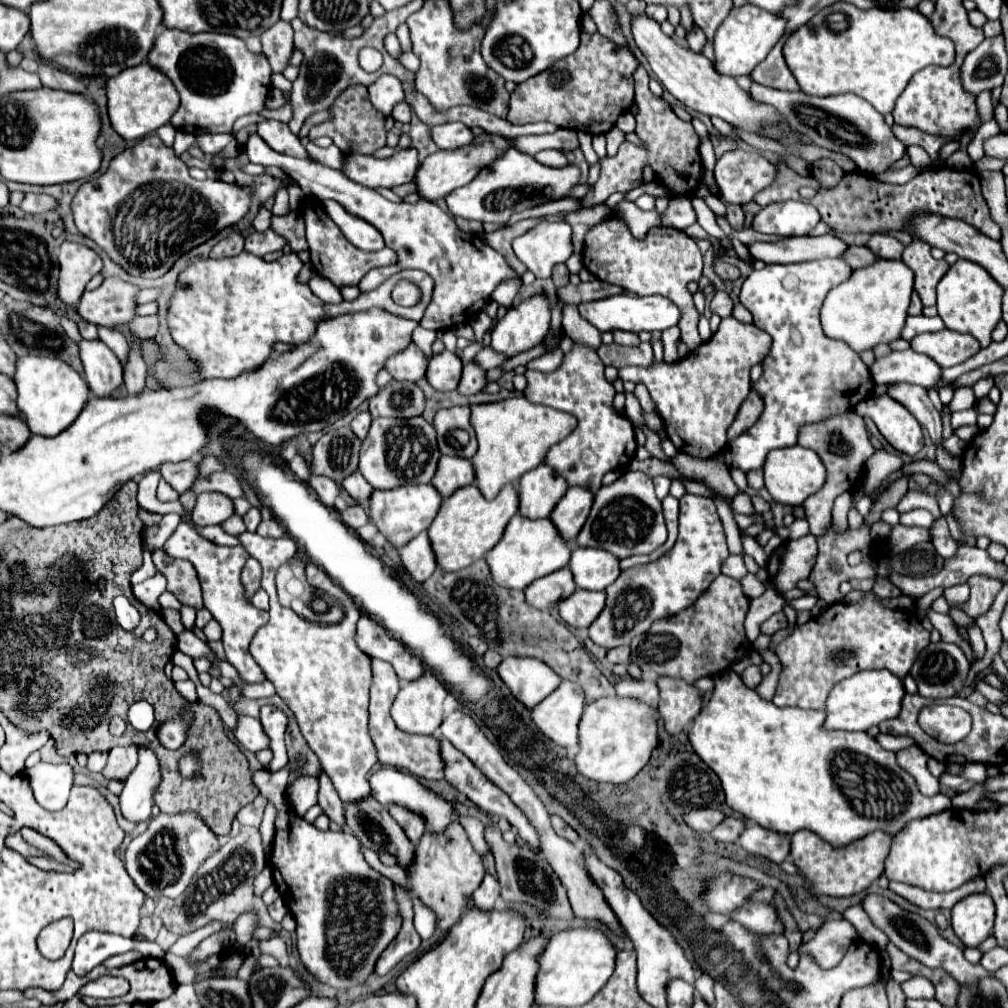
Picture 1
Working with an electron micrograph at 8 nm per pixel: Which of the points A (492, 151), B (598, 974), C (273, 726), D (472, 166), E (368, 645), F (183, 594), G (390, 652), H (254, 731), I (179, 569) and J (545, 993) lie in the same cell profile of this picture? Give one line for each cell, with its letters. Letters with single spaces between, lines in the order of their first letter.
A D
B J
C
E G
F I
H

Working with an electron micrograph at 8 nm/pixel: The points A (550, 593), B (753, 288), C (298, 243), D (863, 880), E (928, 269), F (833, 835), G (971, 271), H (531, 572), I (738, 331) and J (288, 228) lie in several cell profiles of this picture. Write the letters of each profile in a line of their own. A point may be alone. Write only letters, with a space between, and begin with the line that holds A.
A
B
C J
D
E
F
G
H
I

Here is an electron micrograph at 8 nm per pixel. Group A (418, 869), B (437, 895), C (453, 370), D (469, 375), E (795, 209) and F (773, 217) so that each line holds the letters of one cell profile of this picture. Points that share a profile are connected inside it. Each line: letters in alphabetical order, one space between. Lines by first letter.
A B
C
D
E F

